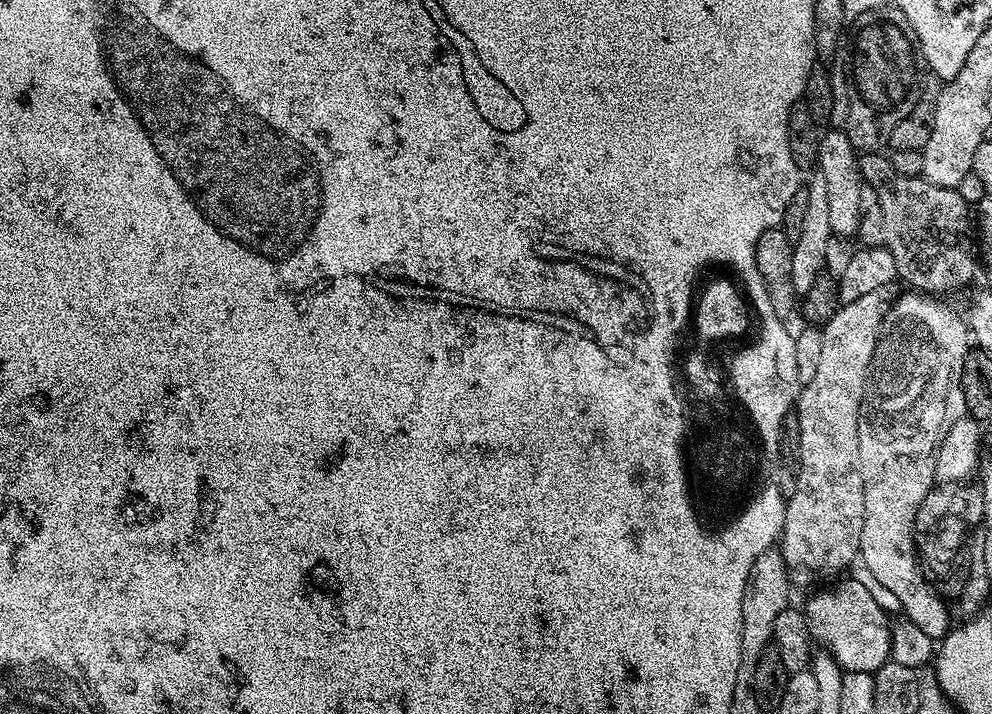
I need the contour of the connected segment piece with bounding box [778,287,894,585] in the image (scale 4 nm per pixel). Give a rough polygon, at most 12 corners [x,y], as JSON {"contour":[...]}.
{"contour":[[891,287],[823,325],[794,405],[797,489],[778,550],[793,585],[860,554],[858,422]]}

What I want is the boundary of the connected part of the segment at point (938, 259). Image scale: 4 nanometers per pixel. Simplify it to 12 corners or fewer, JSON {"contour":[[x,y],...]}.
{"contour":[[861,153],[883,247],[911,289],[976,272],[971,207],[953,188]]}

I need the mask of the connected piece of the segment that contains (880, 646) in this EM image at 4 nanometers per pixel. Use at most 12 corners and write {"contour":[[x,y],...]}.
{"contour":[[860,580],[835,581],[806,607],[811,639],[844,672],[892,651],[890,619]]}

